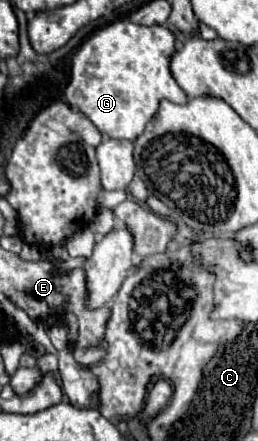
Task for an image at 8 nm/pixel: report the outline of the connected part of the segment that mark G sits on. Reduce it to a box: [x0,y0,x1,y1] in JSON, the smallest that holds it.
[65,19,189,139]

